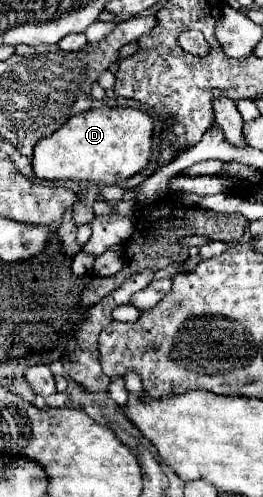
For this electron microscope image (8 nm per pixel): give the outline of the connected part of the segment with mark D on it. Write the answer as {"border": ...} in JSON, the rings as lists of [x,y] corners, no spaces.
{"border":[[[100,107],[68,119],[60,131],[34,147],[32,169],[40,181],[76,181],[116,185],[146,169],[152,157],[154,121],[148,113],[130,107]]]}

